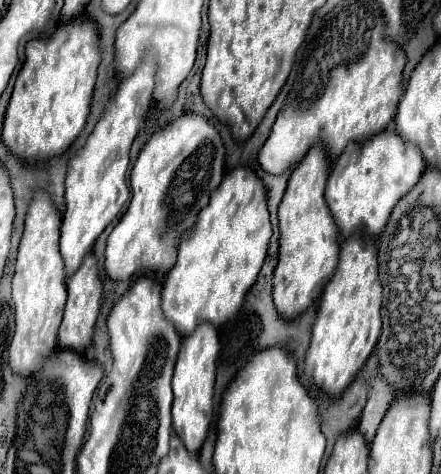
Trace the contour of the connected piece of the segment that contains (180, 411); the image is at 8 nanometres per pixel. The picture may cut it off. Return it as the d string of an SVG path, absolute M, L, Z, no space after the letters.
M202 324L202 328L194 332L194 336L184 338L178 352L178 362L172 378L172 388L174 388L172 424L174 432L182 438L182 442L192 454L200 452L214 416L214 380L216 380L218 352L220 352L218 330L212 324Z

